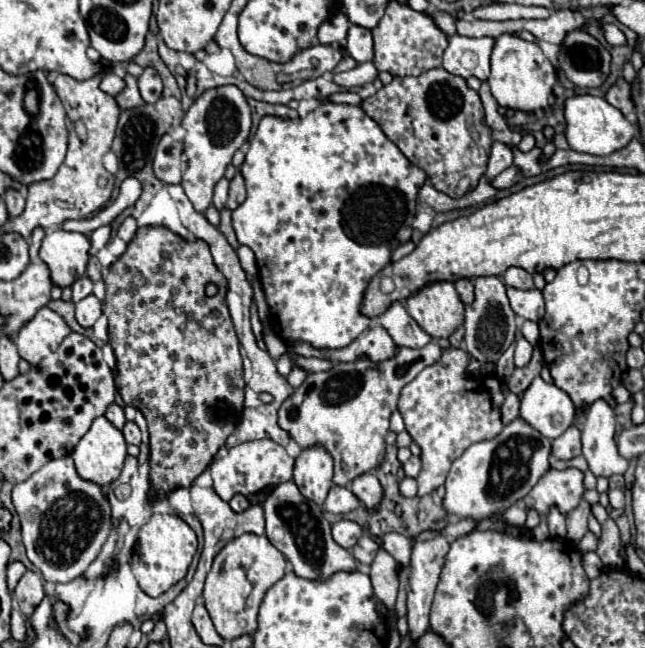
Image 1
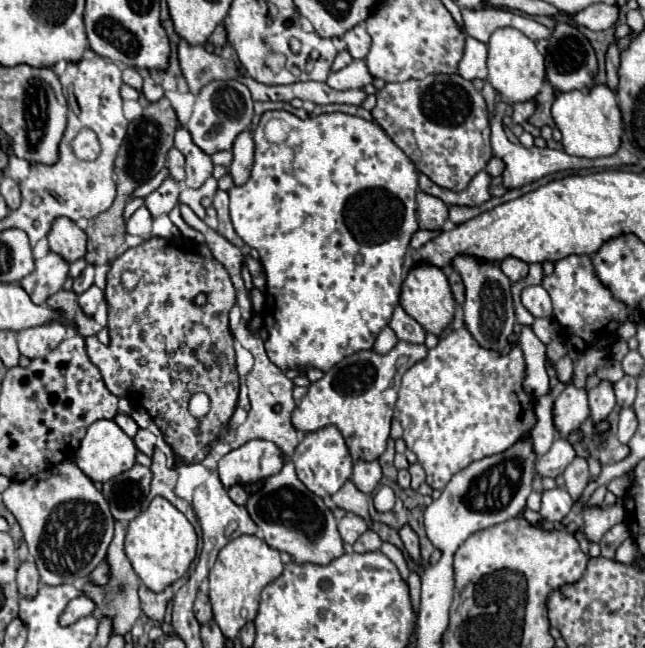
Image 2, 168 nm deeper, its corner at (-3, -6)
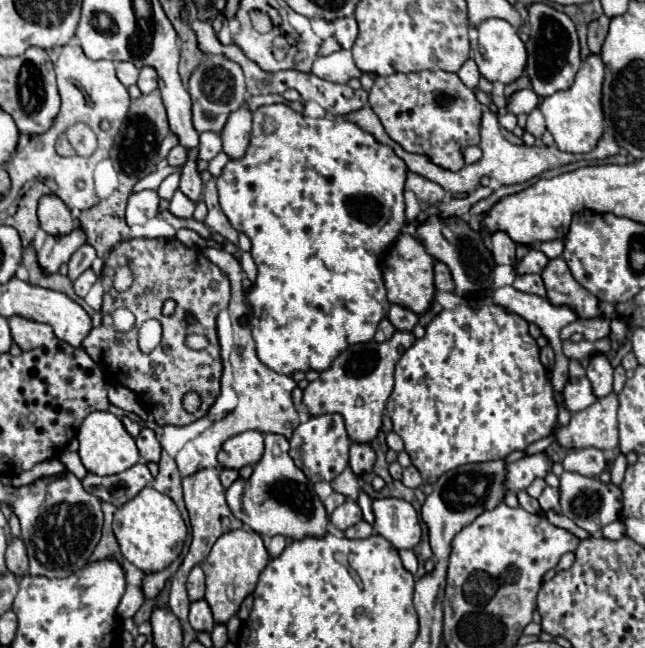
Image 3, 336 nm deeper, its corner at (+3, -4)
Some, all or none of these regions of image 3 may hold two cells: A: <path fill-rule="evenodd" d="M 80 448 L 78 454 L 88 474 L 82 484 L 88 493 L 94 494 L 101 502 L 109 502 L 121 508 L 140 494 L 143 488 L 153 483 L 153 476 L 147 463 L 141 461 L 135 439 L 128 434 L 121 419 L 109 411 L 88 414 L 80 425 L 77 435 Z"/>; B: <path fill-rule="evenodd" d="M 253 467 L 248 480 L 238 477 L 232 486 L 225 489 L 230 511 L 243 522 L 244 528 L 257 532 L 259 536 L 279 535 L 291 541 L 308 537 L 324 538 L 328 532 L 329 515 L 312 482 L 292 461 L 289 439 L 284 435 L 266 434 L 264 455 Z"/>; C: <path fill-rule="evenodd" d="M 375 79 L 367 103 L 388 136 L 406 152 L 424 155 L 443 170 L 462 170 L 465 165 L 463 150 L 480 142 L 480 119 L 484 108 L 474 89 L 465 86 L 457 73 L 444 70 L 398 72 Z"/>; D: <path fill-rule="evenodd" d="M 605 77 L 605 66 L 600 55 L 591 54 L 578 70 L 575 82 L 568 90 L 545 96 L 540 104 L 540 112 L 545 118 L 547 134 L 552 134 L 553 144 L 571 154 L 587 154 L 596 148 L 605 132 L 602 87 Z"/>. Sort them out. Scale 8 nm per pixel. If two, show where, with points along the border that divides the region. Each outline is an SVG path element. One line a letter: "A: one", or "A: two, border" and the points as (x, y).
A: two, border (140, 461), (118, 473), (108, 475), (88, 473)
B: one
C: one
D: one

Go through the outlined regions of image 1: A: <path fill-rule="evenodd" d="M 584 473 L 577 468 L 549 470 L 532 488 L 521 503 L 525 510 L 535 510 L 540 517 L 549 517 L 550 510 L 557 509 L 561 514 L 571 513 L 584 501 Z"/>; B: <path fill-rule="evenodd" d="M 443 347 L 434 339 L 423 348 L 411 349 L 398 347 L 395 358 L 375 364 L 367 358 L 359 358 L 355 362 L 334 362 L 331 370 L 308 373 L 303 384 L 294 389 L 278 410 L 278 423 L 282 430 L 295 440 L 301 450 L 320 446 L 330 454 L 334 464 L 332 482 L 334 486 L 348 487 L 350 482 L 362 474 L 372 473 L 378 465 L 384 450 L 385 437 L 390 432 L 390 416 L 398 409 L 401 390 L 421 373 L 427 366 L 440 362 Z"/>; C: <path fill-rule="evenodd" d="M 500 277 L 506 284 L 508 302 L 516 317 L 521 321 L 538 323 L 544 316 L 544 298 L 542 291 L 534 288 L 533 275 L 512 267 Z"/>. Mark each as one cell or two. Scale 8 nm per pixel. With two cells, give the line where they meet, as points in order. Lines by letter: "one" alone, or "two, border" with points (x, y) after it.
A: one
B: one
C: two, border (506, 287), (510, 285), (518, 289), (533, 289)

